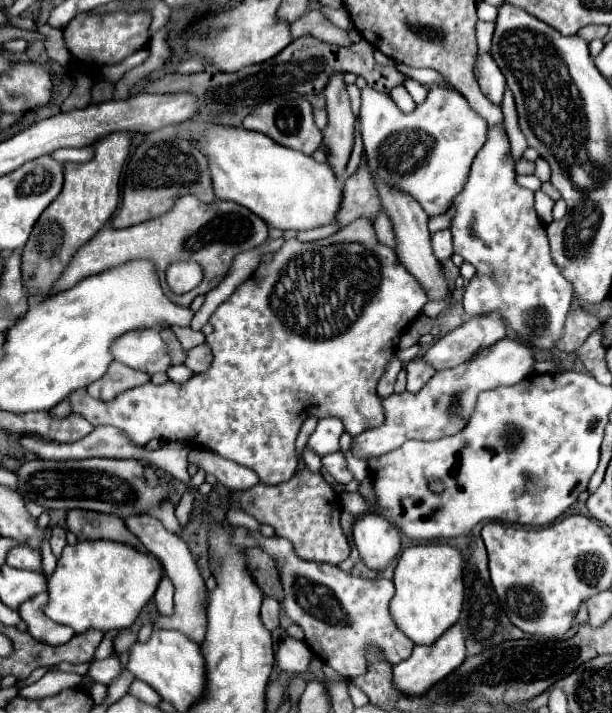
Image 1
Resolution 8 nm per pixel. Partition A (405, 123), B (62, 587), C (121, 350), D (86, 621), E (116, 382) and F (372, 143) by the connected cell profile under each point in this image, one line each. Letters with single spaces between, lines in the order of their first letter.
A F
B D
C
E

